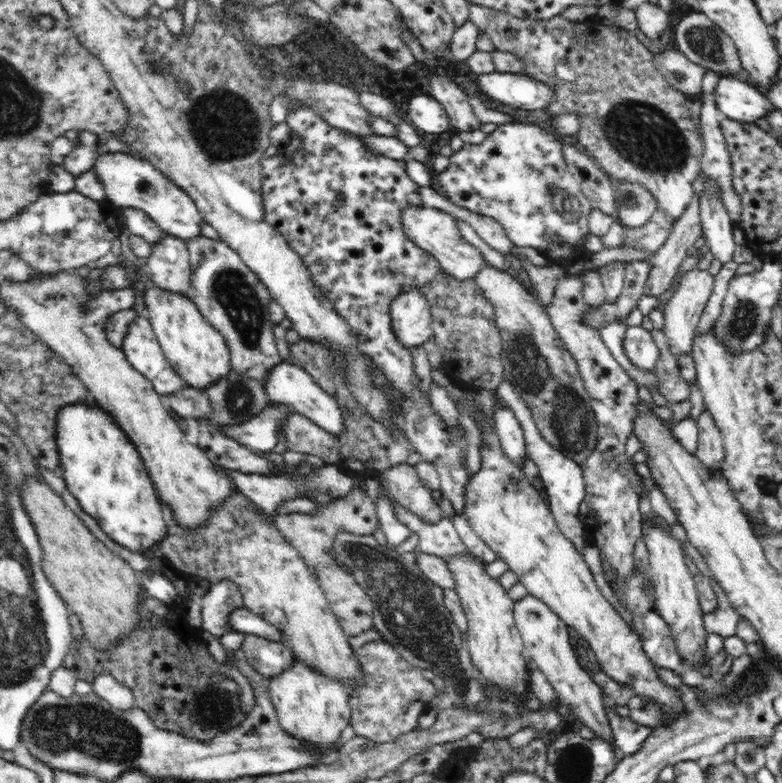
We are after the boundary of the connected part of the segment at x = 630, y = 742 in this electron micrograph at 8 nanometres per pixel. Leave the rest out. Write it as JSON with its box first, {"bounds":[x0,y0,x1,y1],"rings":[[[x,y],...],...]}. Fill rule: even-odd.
{"bounds":[603,692,653,755],"rings":[[[603,692],[605,711],[613,734],[613,746],[618,746],[622,754],[631,755],[635,753],[645,738],[653,731],[653,728],[634,722],[628,715],[618,715],[614,710],[616,704]]]}

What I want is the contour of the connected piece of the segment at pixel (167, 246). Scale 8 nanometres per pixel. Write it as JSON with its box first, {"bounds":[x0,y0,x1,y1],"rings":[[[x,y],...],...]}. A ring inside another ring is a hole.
{"bounds":[144,234,192,296],"rings":[[[164,234],[151,247],[151,255],[144,268],[148,268],[148,276],[152,277],[156,287],[189,296],[192,273],[185,239]]]}

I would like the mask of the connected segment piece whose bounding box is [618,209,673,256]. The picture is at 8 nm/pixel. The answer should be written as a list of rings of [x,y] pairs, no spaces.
[[[657,209],[654,214],[642,226],[636,228],[626,227],[624,232],[624,242],[618,245],[630,245],[630,247],[638,247],[644,249],[648,256],[653,251],[658,250],[666,238],[670,236],[673,229],[672,219],[666,213]]]

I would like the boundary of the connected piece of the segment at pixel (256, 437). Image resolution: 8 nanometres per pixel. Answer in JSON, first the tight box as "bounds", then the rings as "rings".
{"bounds":[218,403,296,452],"rings":[[[269,403],[265,410],[242,424],[218,425],[222,434],[247,446],[252,451],[270,452],[278,441],[277,430],[286,422],[288,416],[296,411],[288,405]]]}

